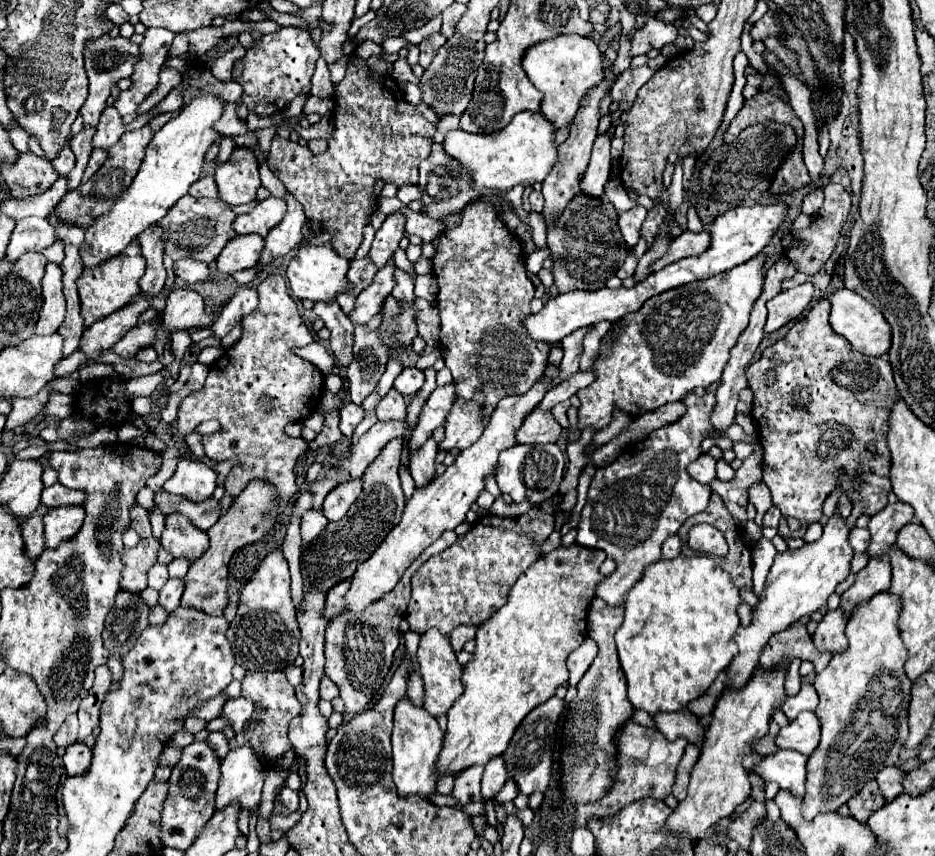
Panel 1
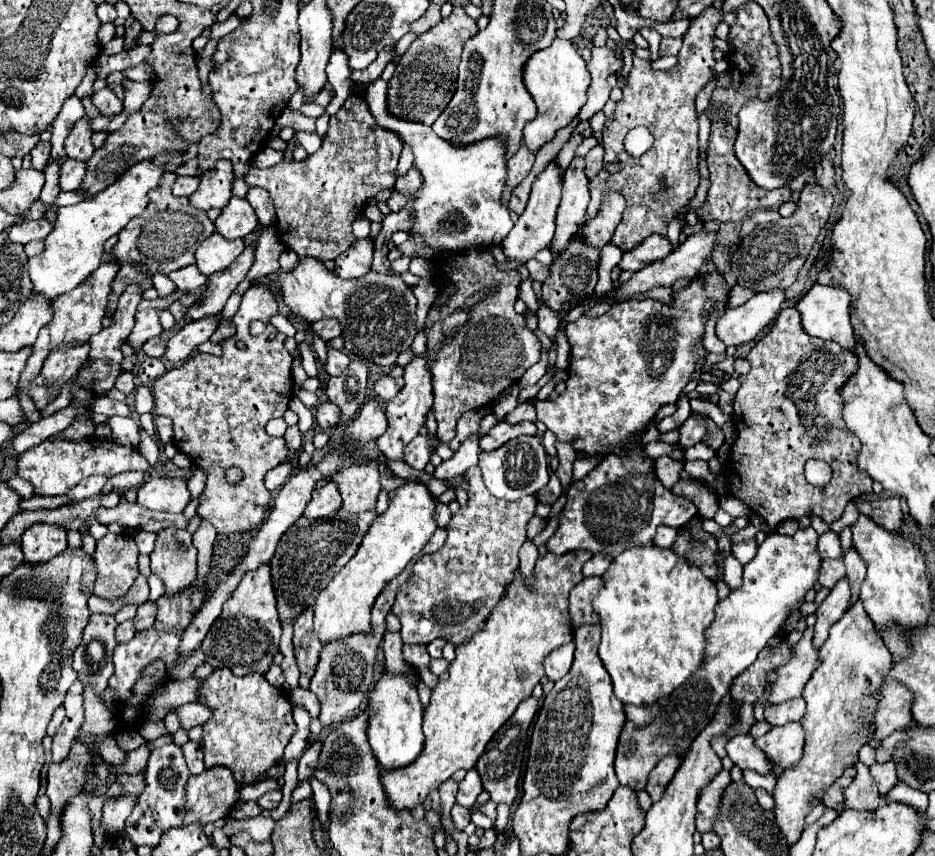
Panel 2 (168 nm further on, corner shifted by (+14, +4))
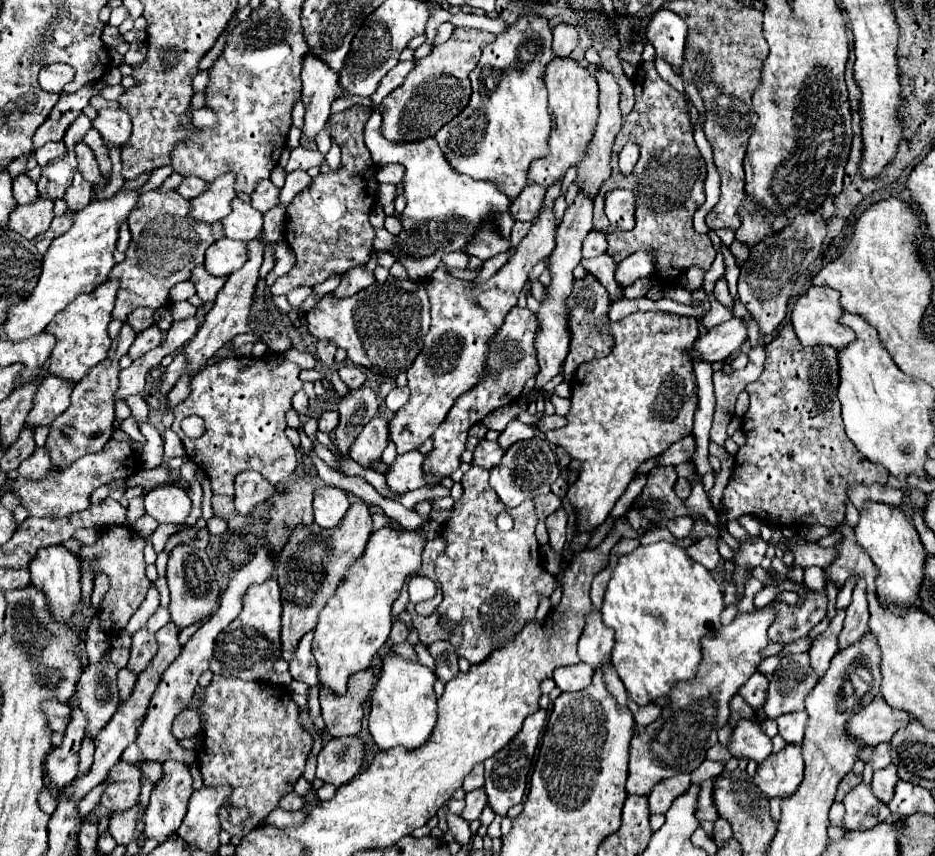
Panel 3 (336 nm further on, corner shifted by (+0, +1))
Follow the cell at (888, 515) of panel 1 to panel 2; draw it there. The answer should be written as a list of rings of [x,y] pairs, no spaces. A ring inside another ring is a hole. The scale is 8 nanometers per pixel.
[[[850,546],[844,552],[844,564],[846,564],[846,576],[848,576],[850,586],[852,586],[852,594],[860,594],[860,584],[866,578],[866,562],[856,552],[854,546]]]

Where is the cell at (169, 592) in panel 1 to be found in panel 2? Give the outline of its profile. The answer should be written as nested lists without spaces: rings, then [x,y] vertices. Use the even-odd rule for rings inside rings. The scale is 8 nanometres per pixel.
[[[148,600],[148,602],[140,604],[140,606],[138,606],[138,614],[136,614],[136,618],[134,618],[136,630],[150,628],[150,626],[154,624],[154,620],[156,620],[156,610],[158,610],[156,602],[150,602],[150,600]]]

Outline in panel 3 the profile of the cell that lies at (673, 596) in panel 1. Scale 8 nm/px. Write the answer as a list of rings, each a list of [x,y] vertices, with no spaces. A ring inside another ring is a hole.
[[[658,541],[652,545],[638,545],[632,553],[618,557],[600,611],[602,621],[616,633],[610,661],[618,671],[628,697],[634,699],[638,705],[646,705],[658,697],[666,697],[674,683],[686,681],[690,679],[690,675],[694,675],[698,663],[702,661],[700,639],[710,637],[718,631],[724,605],[720,585],[700,563],[686,555],[682,547]]]

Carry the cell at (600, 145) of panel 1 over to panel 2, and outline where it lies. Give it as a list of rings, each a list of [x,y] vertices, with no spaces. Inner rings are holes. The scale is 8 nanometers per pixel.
[[[576,156],[564,172],[564,192],[556,216],[556,234],[550,244],[552,252],[562,252],[564,244],[586,222],[586,208],[590,202],[588,178],[584,172],[584,158]]]

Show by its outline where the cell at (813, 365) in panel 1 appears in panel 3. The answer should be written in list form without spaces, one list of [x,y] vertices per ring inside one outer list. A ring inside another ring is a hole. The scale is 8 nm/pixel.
[[[786,323],[778,337],[766,345],[766,363],[762,375],[746,385],[750,395],[750,409],[742,417],[742,431],[746,445],[736,453],[736,465],[722,495],[722,509],[726,517],[738,519],[740,515],[752,515],[758,521],[778,527],[800,525],[824,525],[836,529],[844,521],[846,511],[846,487],[850,483],[886,483],[888,471],[880,471],[868,461],[854,443],[846,437],[836,397],[838,385],[838,351],[834,347],[802,347],[790,323]]]

